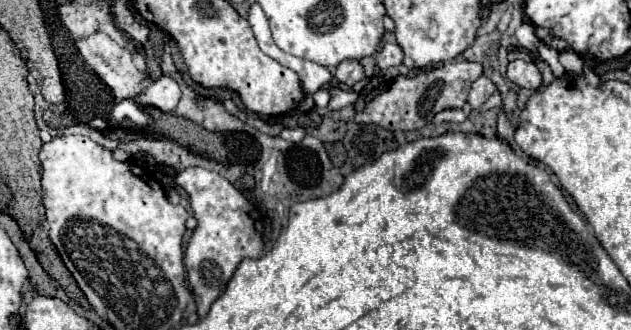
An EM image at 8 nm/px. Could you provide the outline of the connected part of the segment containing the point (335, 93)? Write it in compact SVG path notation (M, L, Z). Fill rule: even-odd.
M332 88L330 92L332 92L332 100L330 100L330 106L328 108L332 108L332 110L344 108L348 104L354 104L358 100L358 96L360 96L354 90L342 90L342 88Z

